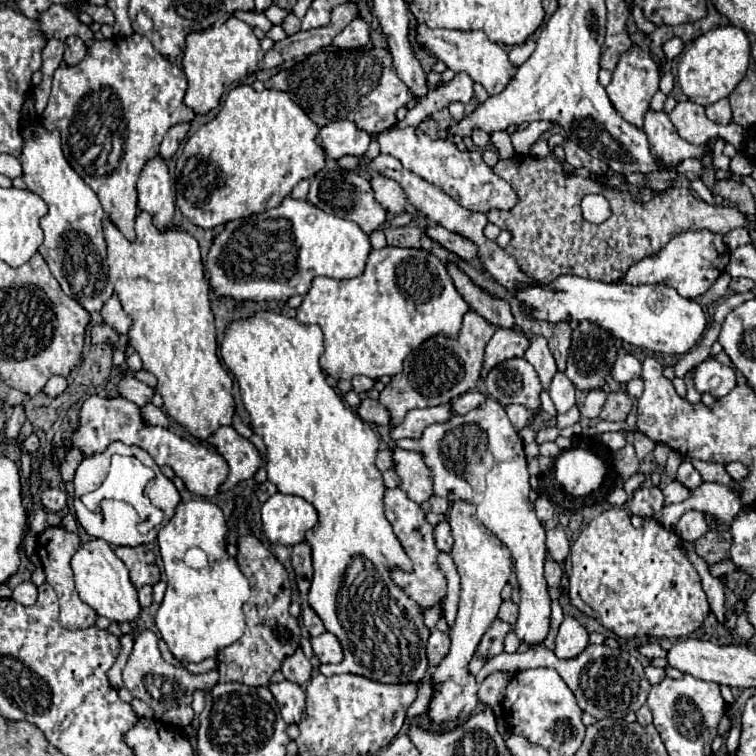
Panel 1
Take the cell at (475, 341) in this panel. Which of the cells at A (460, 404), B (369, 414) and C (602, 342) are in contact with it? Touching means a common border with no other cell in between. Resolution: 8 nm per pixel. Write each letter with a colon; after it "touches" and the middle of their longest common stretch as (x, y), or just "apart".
A: touches (462, 394)
B: touches (386, 408)
C: apart

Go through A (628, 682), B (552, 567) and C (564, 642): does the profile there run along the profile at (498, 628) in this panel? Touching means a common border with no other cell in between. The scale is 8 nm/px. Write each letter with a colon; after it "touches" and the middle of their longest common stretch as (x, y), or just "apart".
A: touches (494, 656)
B: apart
C: apart

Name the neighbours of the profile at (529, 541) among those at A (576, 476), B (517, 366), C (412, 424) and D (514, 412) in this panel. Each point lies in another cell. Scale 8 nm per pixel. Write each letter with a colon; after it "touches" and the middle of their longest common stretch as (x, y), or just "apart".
A: apart
B: touches (496, 400)
C: touches (424, 429)
D: touches (510, 421)

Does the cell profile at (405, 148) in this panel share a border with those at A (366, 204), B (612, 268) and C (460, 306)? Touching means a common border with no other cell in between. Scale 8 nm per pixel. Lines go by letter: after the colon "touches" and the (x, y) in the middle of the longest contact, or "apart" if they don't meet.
A: apart
B: touches (512, 190)
C: apart

